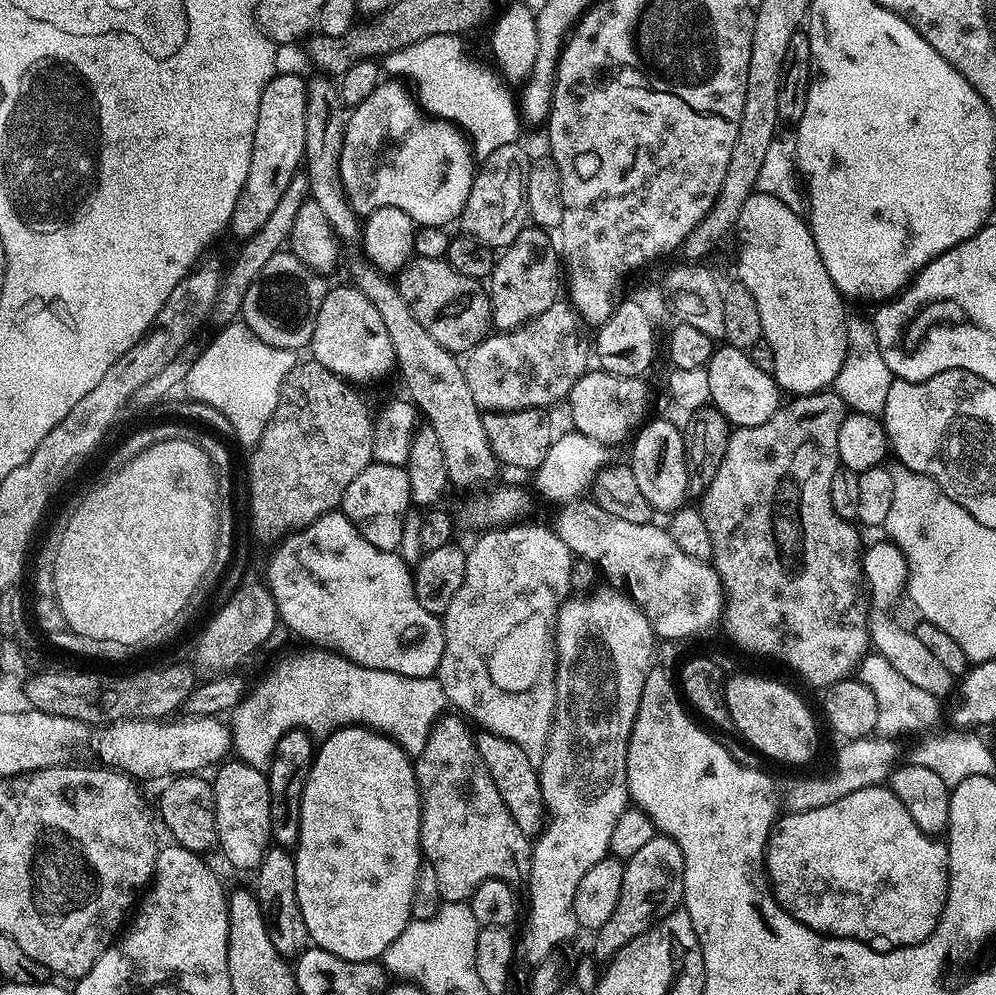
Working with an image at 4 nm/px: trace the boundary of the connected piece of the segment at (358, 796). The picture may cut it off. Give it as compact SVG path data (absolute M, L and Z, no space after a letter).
M353 726L340 728L323 737L324 744L315 749L312 769L306 782L306 790L302 794L300 807L300 840L297 842L294 855L296 857L296 893L298 906L302 910L302 918L306 922L308 939L315 947L324 948L338 958L346 958L354 962L363 960L379 961L384 951L402 934L402 930L412 920L412 896L416 893L416 875L422 867L422 849L420 846L420 788L416 784L416 769L407 752L401 750L388 736L382 736L370 728Z

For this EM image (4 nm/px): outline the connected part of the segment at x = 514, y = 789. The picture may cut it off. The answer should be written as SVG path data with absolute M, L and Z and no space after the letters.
M483 730L475 733L476 749L486 762L486 770L490 770L490 778L494 778L494 786L498 786L498 794L502 794L502 802L506 802L506 810L510 810L510 818L518 822L518 830L530 838L535 838L546 827L546 809L540 793L540 777L537 769L526 758L522 746L514 746L506 738L493 732Z

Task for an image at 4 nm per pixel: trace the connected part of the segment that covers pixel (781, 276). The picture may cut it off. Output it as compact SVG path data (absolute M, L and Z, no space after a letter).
M753 191L752 196L746 198L746 202L742 206L742 214L738 214L734 236L740 239L740 261L736 264L735 275L746 286L746 290L750 290L750 294L754 294L754 302L758 305L758 315L762 318L763 343L768 344L770 350L774 350L776 383L780 385L785 393L792 392L788 394L811 394L827 389L835 381L838 370L842 368L842 362L846 356L850 316L849 313L844 313L845 297L841 296L838 289L834 286L830 274L826 274L826 266L822 266L822 254L818 254L818 246L814 242L812 230L808 227L807 219L801 213L790 210L790 206L786 206L786 202L778 202L778 198L774 198L770 194Z

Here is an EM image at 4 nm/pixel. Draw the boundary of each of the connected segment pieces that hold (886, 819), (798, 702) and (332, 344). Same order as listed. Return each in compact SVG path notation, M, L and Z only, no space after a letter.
M891 787L864 788L830 806L781 815L768 834L766 880L784 911L815 932L846 940L889 940L892 946L921 944L936 929L948 897L948 849L914 826Z
M729 675L724 701L732 719L731 727L737 728L762 755L784 764L804 764L811 758L816 748L816 720L794 689L760 676Z
M355 286L348 288L329 287L326 298L322 298L322 310L318 310L318 322L314 326L314 334L310 345L311 355L326 370L340 377L345 382L356 380L380 380L388 371L393 371L396 355L390 346L390 334L386 334L386 326L378 310L374 310L374 302L366 298Z

